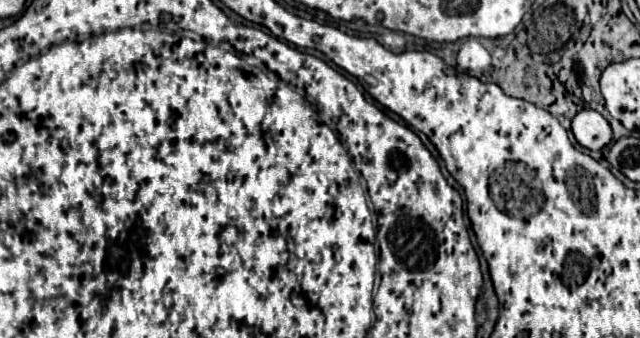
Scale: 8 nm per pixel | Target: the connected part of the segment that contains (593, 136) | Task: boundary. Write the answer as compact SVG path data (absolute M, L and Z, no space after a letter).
M593 109L579 111L571 121L571 131L577 143L589 151L599 151L611 141L609 121Z

